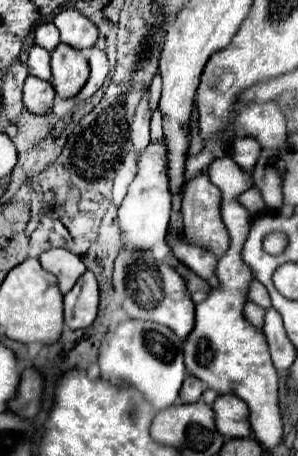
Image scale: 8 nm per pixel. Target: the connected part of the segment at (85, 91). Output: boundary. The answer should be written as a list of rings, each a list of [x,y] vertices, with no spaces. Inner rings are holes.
[[[92,48],[92,54],[90,54],[90,78],[88,78],[86,86],[80,90],[80,94],[76,96],[76,102],[84,102],[92,94],[96,94],[96,90],[104,84],[106,76],[108,76],[106,54],[102,50],[98,50],[98,48]]]

